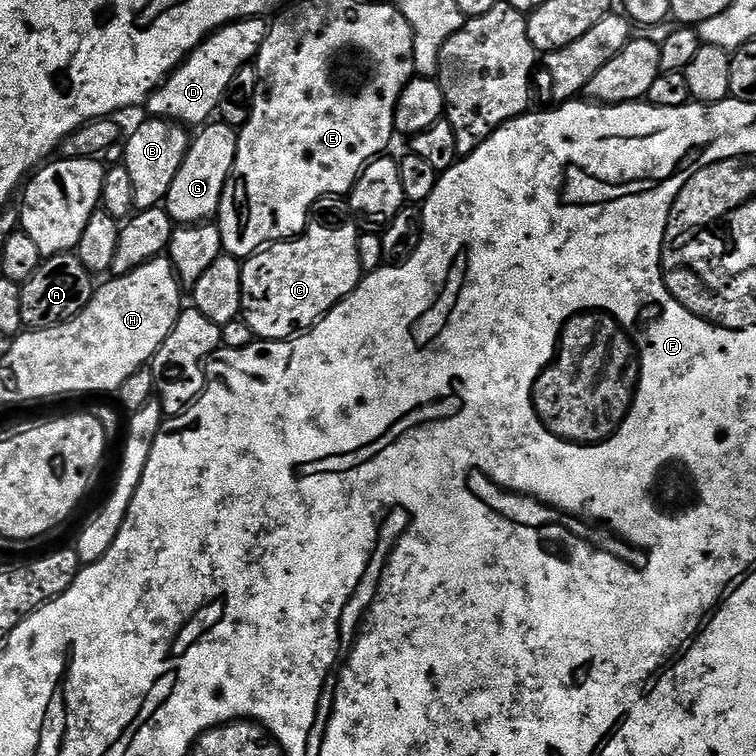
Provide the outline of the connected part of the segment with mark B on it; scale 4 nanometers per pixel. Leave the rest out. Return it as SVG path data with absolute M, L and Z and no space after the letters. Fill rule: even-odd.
M144 118L129 136L127 133L122 144L122 166L130 174L130 182L134 182L137 209L159 208L167 201L170 185L174 183L178 170L182 170L182 162L188 153L189 143L190 132L185 125L163 118Z

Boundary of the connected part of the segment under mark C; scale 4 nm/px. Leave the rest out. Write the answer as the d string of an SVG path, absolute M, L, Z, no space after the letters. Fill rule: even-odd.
M347 219L341 224L309 223L302 235L270 244L243 261L240 311L253 337L291 340L313 328L358 287L362 279L358 258L361 229L355 219Z

